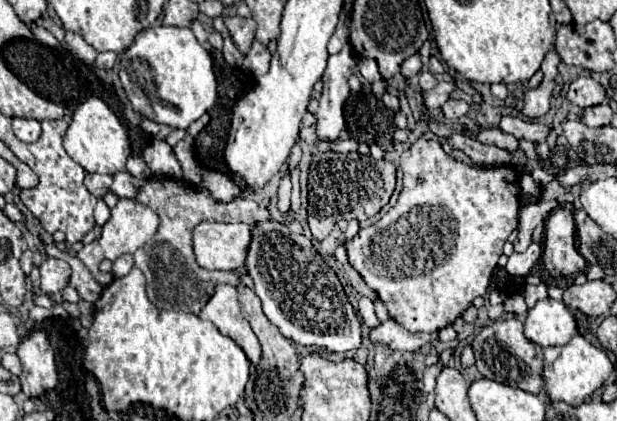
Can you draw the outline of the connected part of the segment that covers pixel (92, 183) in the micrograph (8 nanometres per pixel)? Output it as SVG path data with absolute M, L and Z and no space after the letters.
M86 173L84 185L94 197L104 197L106 189L112 185L112 175L100 175L100 173Z

